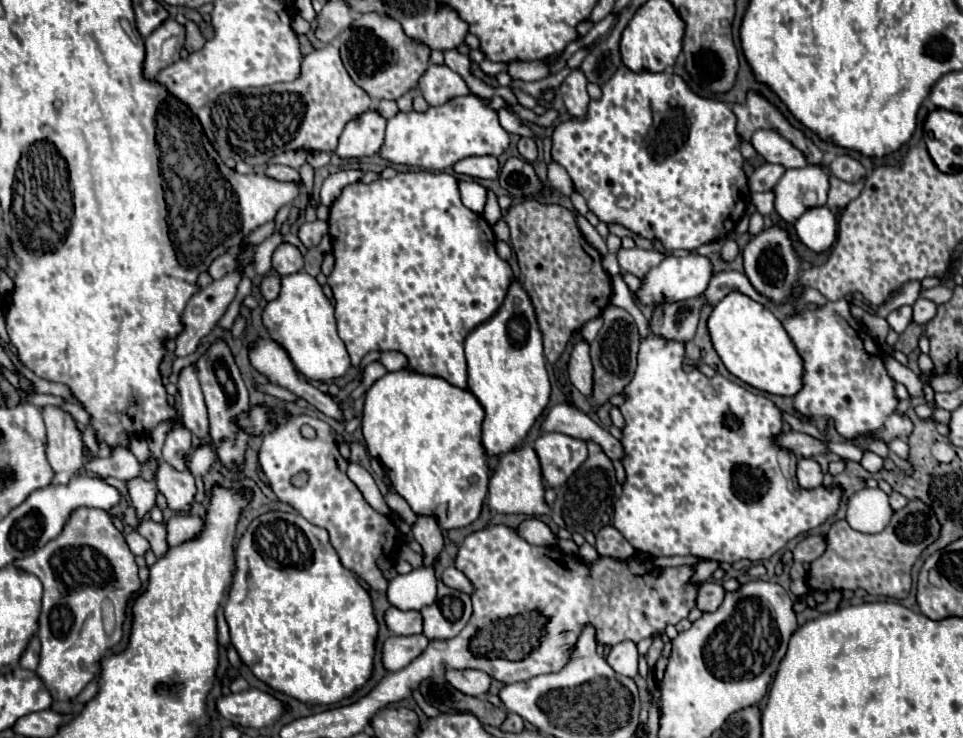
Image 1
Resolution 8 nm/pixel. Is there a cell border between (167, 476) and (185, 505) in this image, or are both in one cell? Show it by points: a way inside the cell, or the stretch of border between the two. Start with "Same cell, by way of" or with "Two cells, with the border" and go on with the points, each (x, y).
Same cell, by way of (182, 498)

